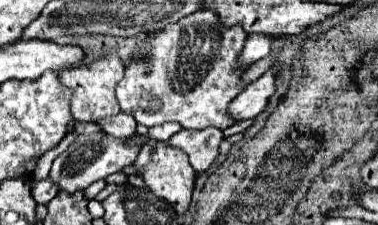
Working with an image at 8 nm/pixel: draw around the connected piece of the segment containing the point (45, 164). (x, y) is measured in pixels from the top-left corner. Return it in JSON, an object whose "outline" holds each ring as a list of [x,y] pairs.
{"outline":[[[68,134],[55,148],[45,152],[37,162],[32,174],[33,181],[39,181],[48,176],[53,161],[76,140],[76,134]]]}

